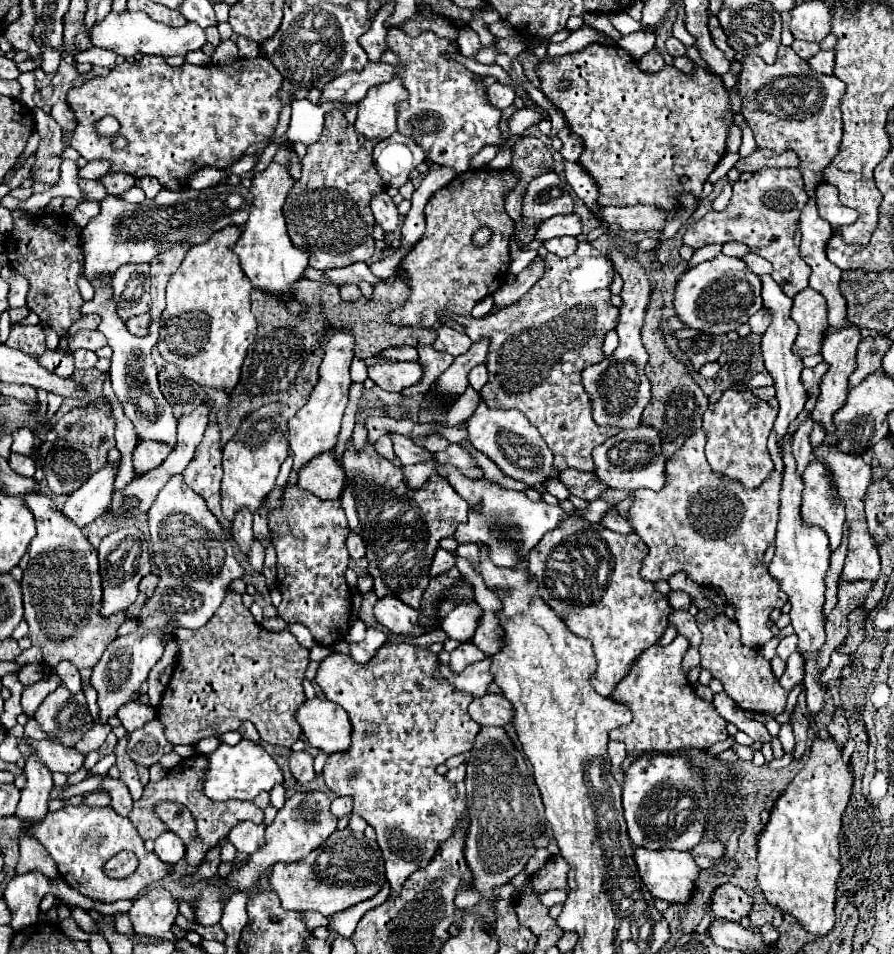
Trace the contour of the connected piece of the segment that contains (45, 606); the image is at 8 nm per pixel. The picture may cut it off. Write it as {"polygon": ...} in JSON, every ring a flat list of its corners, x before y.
{"polygon":[[43,493,25,495,25,503,37,519,37,535,29,545,29,565,21,581,29,639,43,649,43,661,49,667,55,667,63,659,73,661,77,669,95,667,105,647,117,637,119,625,125,623,125,613,117,613,109,619,99,615,99,561,95,547,91,547,83,531,57,511,55,503]]}

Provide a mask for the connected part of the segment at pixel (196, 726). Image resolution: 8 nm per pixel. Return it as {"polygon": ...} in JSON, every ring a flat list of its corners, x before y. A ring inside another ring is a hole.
{"polygon":[[233,589,227,591,225,601,219,611,201,629,177,629,175,641,179,645,179,659,163,693,157,719,165,727,167,741,173,745,195,745,199,739,209,735,223,735,227,731,237,731,241,721,249,719,257,727,261,739,271,745,291,747,301,737,301,727,295,721,295,711,305,701,303,679,309,665,309,651,301,647,289,631,273,633,257,625,249,609,241,603,241,595]]}

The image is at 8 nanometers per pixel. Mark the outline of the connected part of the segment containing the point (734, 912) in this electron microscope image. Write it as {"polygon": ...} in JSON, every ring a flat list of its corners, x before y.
{"polygon":[[725,883,713,891,711,913,715,919,741,923,743,917,751,915,751,911,753,911,753,899,737,885]]}

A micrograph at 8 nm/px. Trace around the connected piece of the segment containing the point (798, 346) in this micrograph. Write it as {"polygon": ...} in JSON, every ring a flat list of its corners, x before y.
{"polygon":[[807,287,793,299,791,319,799,325,799,335,793,345,793,351,797,351,799,357,819,353,829,327,825,297]]}

